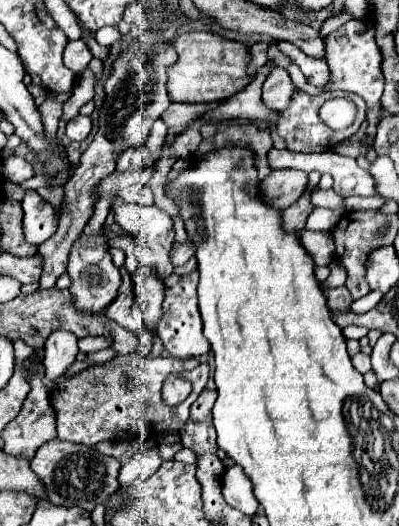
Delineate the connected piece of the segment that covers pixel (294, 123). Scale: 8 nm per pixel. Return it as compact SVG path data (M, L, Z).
M299 89L295 91L293 103L289 105L289 109L283 111L283 117L281 117L279 123L277 123L277 133L285 139L287 149L291 149L291 151L301 151L301 153L327 151L327 149L333 149L335 145L339 145L343 139L347 139L347 137L351 137L351 135L357 133L359 125L361 125L363 119L365 119L365 109L367 109L365 103L363 103L363 99L359 99L359 95L349 95L349 99L357 105L357 119L355 119L355 123L353 123L351 127L347 127L347 129L343 129L343 131L333 131L333 129L329 129L329 127L319 119L319 107L321 107L329 97L331 97L329 91L327 91L327 93L321 93L321 95L309 95L309 93L299 91Z

